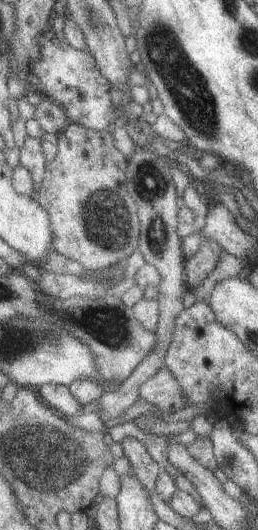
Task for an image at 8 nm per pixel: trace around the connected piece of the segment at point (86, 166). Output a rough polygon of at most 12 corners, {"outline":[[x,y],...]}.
{"outline":[[69,122],[35,202],[87,272],[139,248],[127,158]]}

